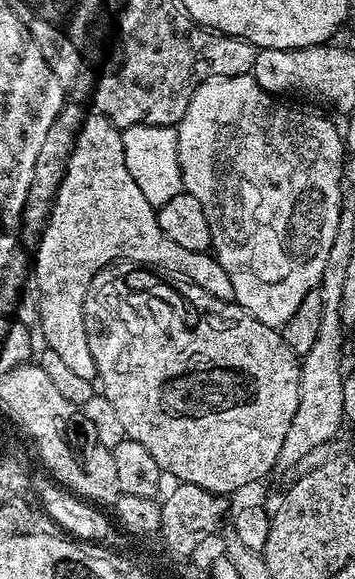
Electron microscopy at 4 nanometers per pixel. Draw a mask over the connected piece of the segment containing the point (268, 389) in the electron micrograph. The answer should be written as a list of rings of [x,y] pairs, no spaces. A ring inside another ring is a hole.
[[[127,261],[103,267],[94,277],[94,281],[90,281],[90,289],[84,302],[84,324],[86,337],[90,341],[90,353],[94,353],[99,390],[118,412],[125,436],[144,446],[150,457],[158,461],[161,472],[168,474],[169,471],[173,480],[193,483],[216,495],[228,497],[231,496],[231,491],[242,490],[247,483],[262,478],[272,466],[275,468],[279,464],[282,441],[286,441],[286,433],[289,432],[294,413],[298,409],[300,359],[288,348],[283,334],[277,328],[258,321],[258,317],[254,317],[235,301],[219,299],[206,293],[206,289],[194,285],[188,279],[169,277],[151,267],[133,265]]]

